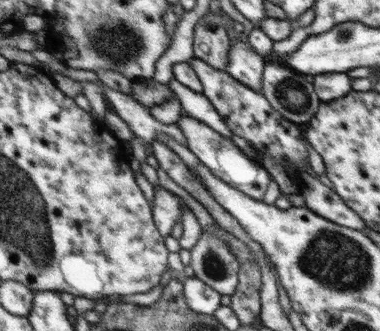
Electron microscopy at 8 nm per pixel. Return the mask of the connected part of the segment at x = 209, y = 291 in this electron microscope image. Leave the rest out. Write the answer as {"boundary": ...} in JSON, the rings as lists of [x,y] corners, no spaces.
{"boundary":[[[187,277],[184,283],[184,295],[194,312],[213,315],[220,308],[220,293],[196,277]]]}

